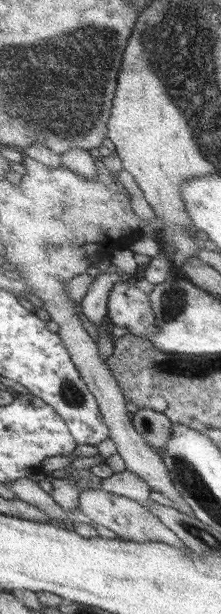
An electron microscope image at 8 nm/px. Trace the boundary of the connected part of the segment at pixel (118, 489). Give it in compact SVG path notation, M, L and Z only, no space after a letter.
M128 468L122 473L115 473L111 478L103 479L102 488L137 502L145 507L152 505L151 494L154 488L142 476Z

